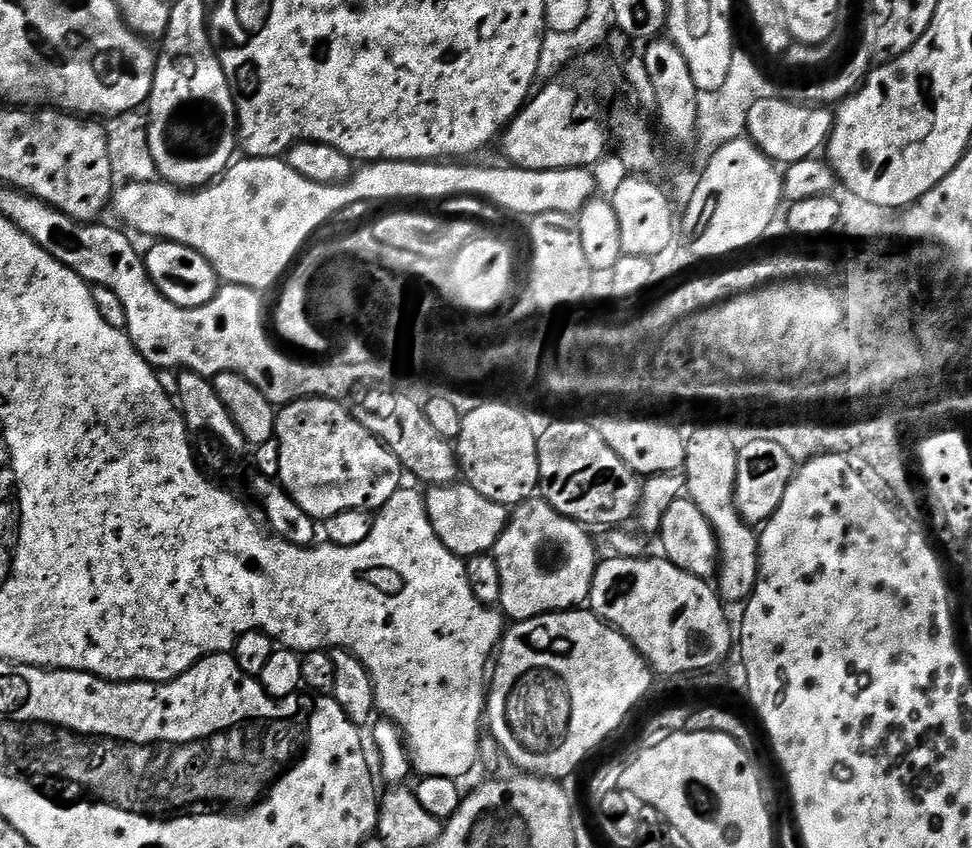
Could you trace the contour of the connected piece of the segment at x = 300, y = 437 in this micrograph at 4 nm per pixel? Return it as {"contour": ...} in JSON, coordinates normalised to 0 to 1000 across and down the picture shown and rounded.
{"contour":[[[308,472],[301,476],[291,478],[284,487],[282,517],[288,522],[288,560],[286,570],[295,580],[296,585],[302,587],[302,592],[307,592],[307,597],[311,597],[311,601],[315,601],[315,606],[319,606],[322,613],[326,616],[336,616],[344,606],[352,606],[356,601],[389,601],[397,592],[401,592],[401,587],[405,587],[407,579],[414,574],[414,566],[412,566],[414,548],[410,540],[406,538],[402,529],[396,527],[391,519],[380,511],[362,486],[360,488],[353,481],[354,479],[348,472]]]}

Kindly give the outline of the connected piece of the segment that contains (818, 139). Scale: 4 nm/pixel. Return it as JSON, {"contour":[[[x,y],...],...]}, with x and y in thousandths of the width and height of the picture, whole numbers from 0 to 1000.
{"contour":[[[796,114],[771,123],[769,164],[773,165],[783,179],[802,196],[812,196],[841,183],[844,175],[851,171],[856,158],[857,133],[845,125],[828,125],[826,121],[814,123],[810,116]]]}

